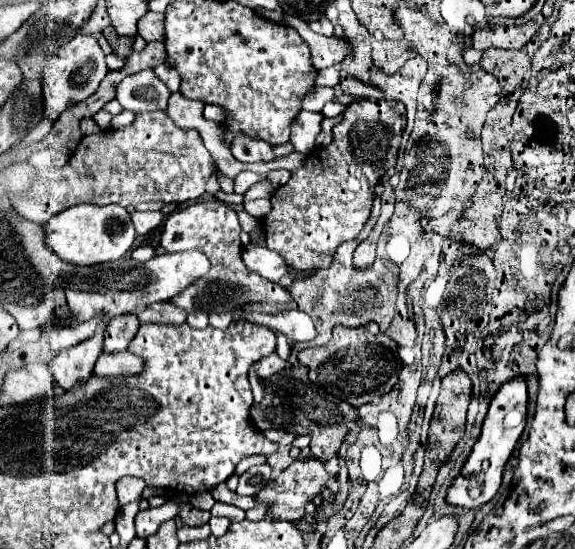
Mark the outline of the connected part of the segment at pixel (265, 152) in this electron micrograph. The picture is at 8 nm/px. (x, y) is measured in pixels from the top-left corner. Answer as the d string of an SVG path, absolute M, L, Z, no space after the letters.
M243 134L235 138L235 146L231 146L231 152L239 162L245 164L275 160L275 154L271 146L267 146L267 142L255 142L255 138L243 138Z

